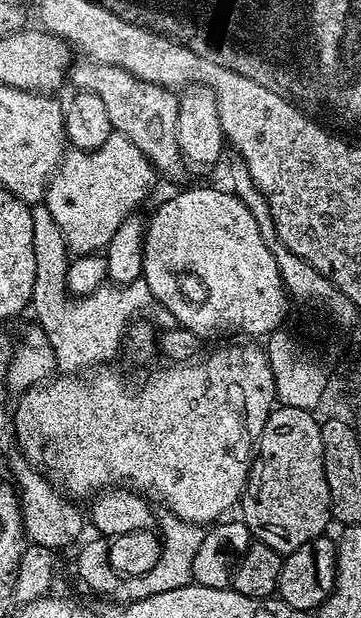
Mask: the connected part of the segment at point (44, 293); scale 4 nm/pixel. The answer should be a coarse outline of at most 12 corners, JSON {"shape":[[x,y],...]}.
{"shape":[[44,204],[32,209],[30,308],[57,369],[105,365],[129,326],[178,327],[143,277],[68,292],[70,256]]}

